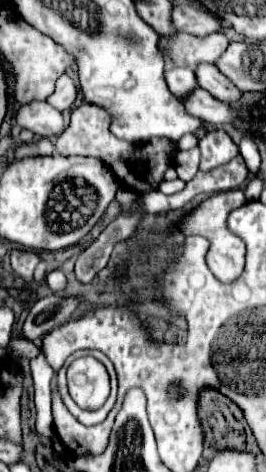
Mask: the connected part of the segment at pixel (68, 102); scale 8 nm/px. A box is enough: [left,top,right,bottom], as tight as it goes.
[47,74,77,110]

